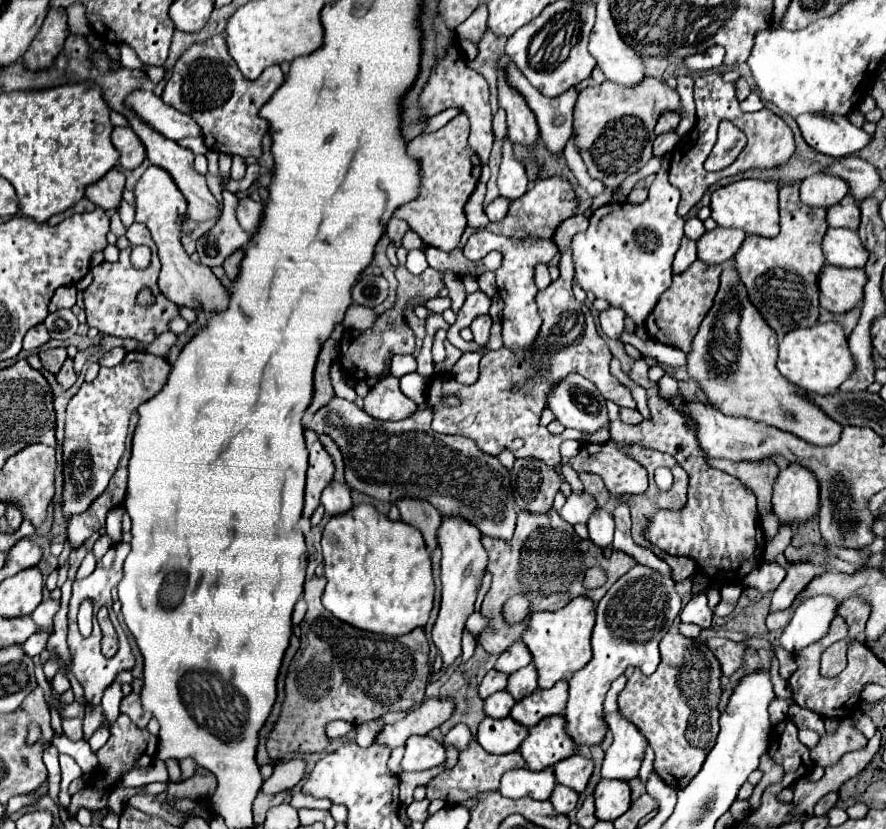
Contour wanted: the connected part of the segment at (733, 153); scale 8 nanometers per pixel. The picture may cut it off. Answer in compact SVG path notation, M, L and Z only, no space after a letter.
M721 121L717 143L704 164L705 170L714 172L731 165L745 147L745 141L747 141L745 135L731 121Z

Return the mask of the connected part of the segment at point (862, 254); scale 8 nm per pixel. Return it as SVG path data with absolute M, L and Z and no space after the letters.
M827 229L823 239L823 253L825 261L837 267L865 267L869 257L857 231L849 229Z

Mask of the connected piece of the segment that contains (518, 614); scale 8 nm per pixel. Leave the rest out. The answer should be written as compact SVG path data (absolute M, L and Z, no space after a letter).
M523 595L511 597L503 607L503 615L505 615L505 619L509 623L515 623L515 621L519 621L519 619L523 619L527 615L527 607L529 607L529 601Z

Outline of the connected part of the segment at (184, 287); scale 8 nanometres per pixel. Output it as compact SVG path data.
M149 165L143 173L139 183L135 185L135 221L145 223L157 243L159 259L161 259L161 273L159 273L159 289L161 293L177 303L179 307L189 309L203 309L203 313L221 313L229 305L229 291L223 283L213 275L213 271L201 263L193 263L181 243L181 227L187 213L187 199L179 193L179 187L171 181L165 169Z

